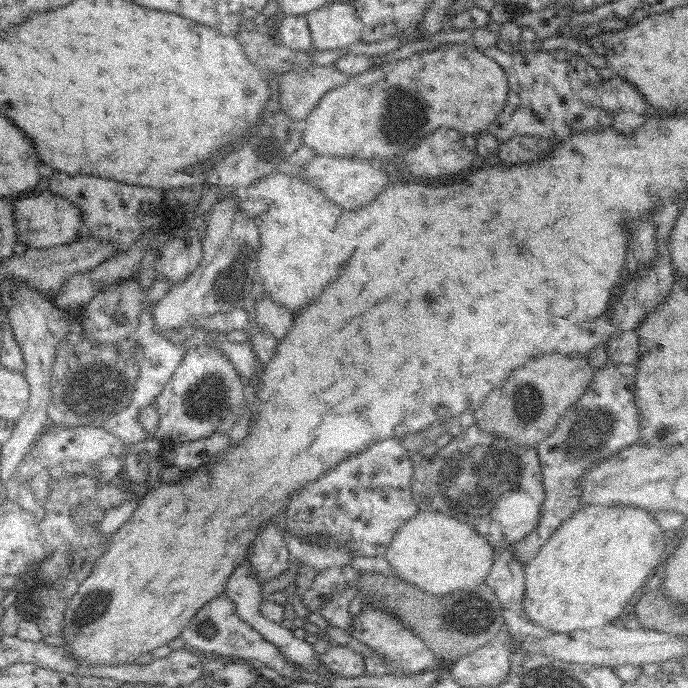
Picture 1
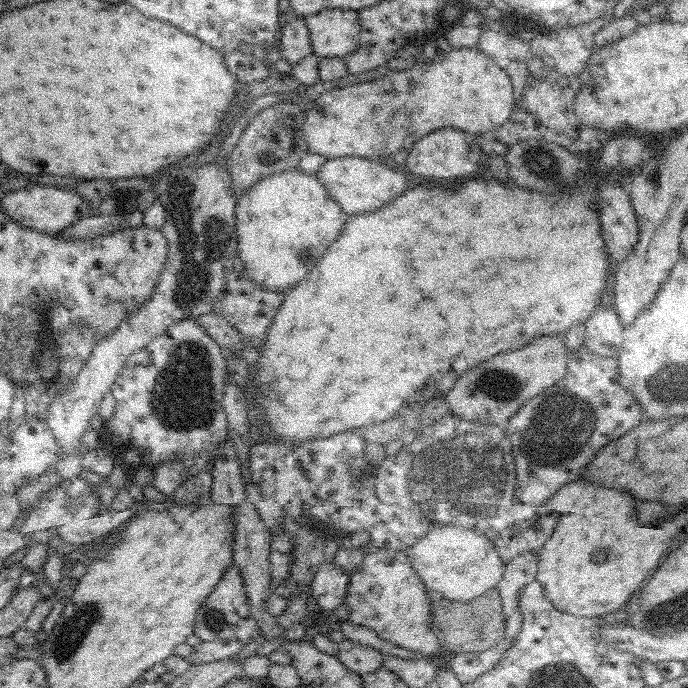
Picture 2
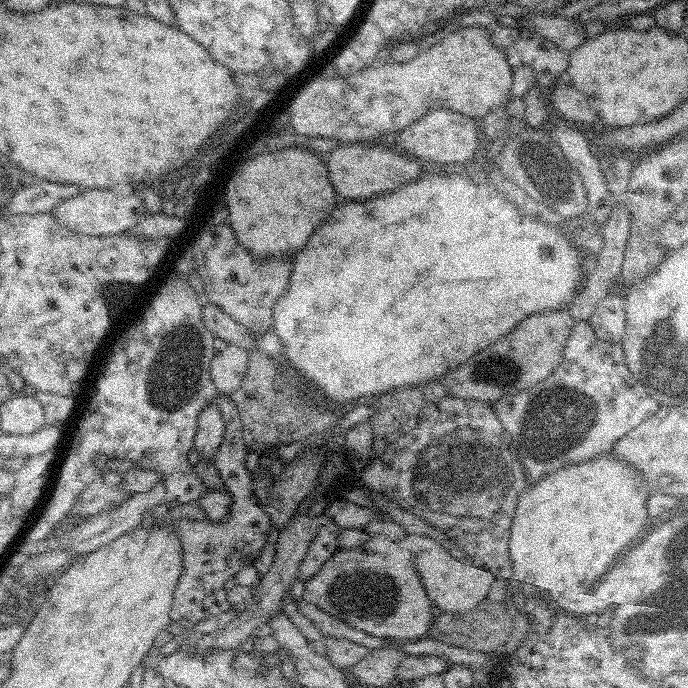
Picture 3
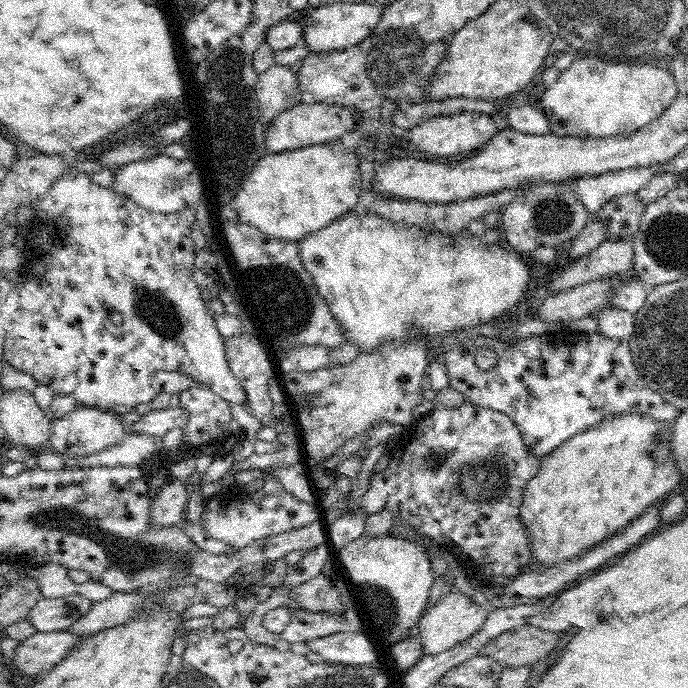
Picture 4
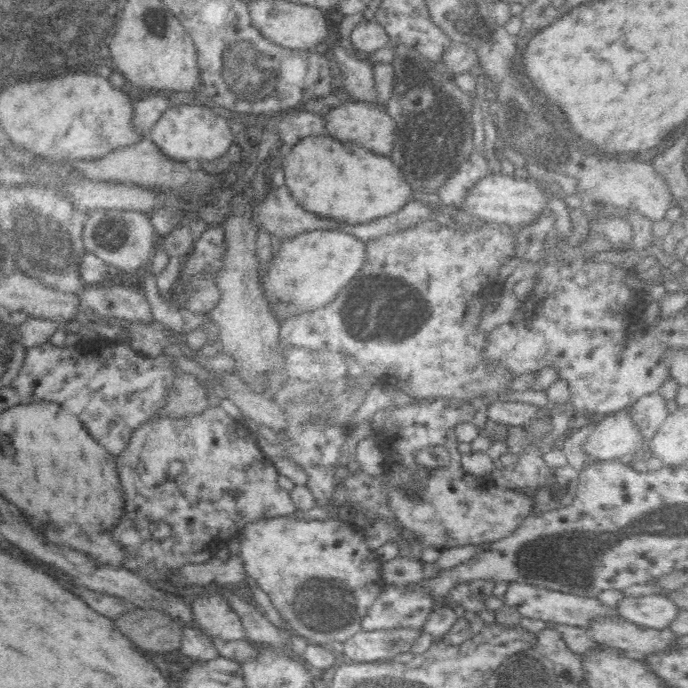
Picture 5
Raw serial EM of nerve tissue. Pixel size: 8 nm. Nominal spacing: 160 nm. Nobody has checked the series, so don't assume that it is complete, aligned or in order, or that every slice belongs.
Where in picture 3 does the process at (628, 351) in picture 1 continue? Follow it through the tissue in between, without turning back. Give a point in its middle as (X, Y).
(610, 321)

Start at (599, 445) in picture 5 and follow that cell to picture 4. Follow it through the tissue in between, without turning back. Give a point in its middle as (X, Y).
(86, 432)

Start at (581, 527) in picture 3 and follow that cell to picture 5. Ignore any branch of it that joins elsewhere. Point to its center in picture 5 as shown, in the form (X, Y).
(38, 456)

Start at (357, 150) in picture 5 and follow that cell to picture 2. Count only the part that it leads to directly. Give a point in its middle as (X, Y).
(286, 223)

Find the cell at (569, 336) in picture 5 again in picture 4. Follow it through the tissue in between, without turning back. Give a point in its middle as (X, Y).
(100, 253)

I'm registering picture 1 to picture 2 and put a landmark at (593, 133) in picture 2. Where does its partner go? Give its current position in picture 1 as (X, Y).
(598, 127)

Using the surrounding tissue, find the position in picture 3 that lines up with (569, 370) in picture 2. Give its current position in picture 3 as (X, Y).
(564, 362)

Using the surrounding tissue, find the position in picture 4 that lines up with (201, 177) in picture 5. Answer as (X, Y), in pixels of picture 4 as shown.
(457, 173)

